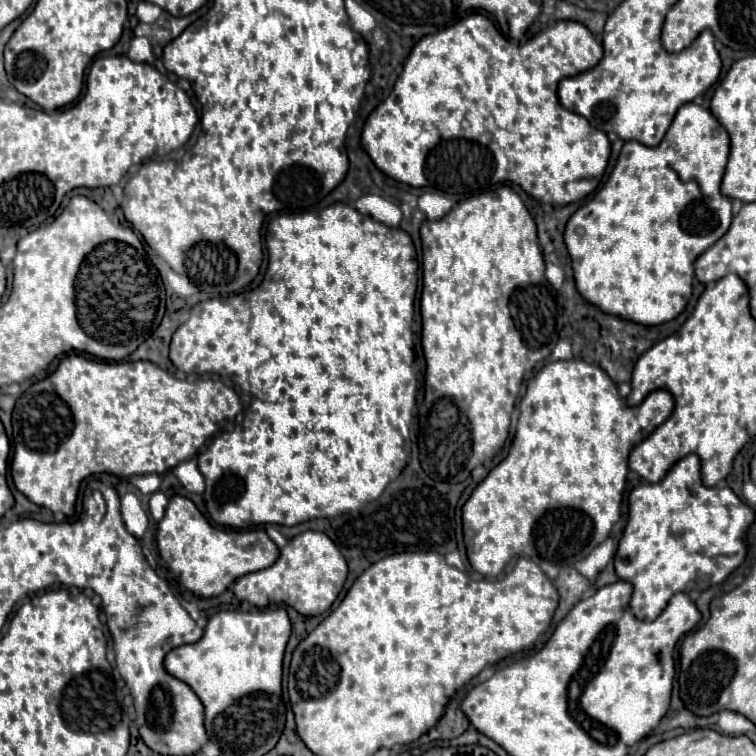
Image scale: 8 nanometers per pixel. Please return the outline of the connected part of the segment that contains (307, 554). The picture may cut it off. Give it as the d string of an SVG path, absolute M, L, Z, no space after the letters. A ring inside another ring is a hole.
M306 531L292 537L288 545L280 549L280 557L274 561L274 565L238 577L238 581L234 581L234 595L240 601L248 601L256 607L264 607L264 601L268 599L268 605L286 603L302 615L320 615L328 611L340 595L346 573L346 559L332 539L322 531Z

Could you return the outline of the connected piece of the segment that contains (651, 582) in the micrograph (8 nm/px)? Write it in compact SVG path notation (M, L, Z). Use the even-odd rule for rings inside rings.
M686 455L680 461L676 461L668 469L668 473L666 473L666 477L662 481L658 481L658 483L642 483L642 485L634 487L630 491L630 495L628 495L628 523L624 527L624 533L622 533L622 539L618 543L618 551L616 551L616 557L614 557L614 569L616 569L618 579L628 581L632 585L632 599L630 599L632 613L638 619L642 619L642 621L654 621L662 613L662 609L666 607L666 603L670 601L670 597L674 593L682 591L688 581L700 581L702 577L708 577L708 581L704 581L704 587L716 585L716 583L724 581L744 561L744 557L746 557L746 541L744 541L744 537L746 537L746 529L752 525L752 521L754 521L754 511L746 503L742 503L734 495L734 491L730 487L704 487L702 485L702 479L700 479L700 459L698 459L698 455Z

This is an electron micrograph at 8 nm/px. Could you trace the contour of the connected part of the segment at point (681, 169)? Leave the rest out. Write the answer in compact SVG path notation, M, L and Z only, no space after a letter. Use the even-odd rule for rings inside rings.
M696 103L678 109L674 123L656 147L626 141L620 157L594 197L566 223L564 243L572 259L578 293L602 313L614 313L640 325L672 321L692 295L692 263L730 227L732 203L720 193L720 181L730 153L730 137L718 119Z

